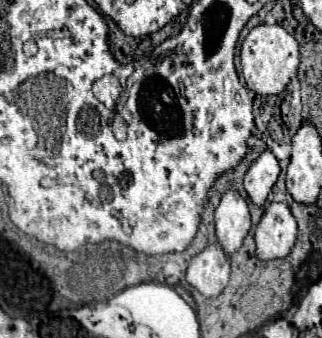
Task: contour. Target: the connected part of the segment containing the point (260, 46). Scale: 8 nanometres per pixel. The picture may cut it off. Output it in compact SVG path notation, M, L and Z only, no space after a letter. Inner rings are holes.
M260 24L250 30L240 48L240 62L246 86L254 90L258 96L274 96L280 94L288 82L296 76L298 70L298 42L292 34L288 34L280 24Z

